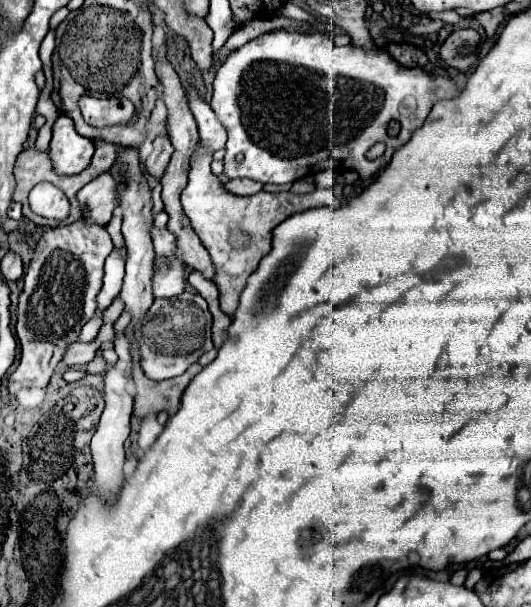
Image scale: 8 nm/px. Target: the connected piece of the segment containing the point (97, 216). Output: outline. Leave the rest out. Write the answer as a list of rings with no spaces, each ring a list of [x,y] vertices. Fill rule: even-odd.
[[[105,171],[93,181],[89,181],[79,191],[79,203],[83,205],[83,213],[87,213],[85,221],[95,221],[99,225],[107,225],[113,217],[115,207],[119,205],[119,179]]]

